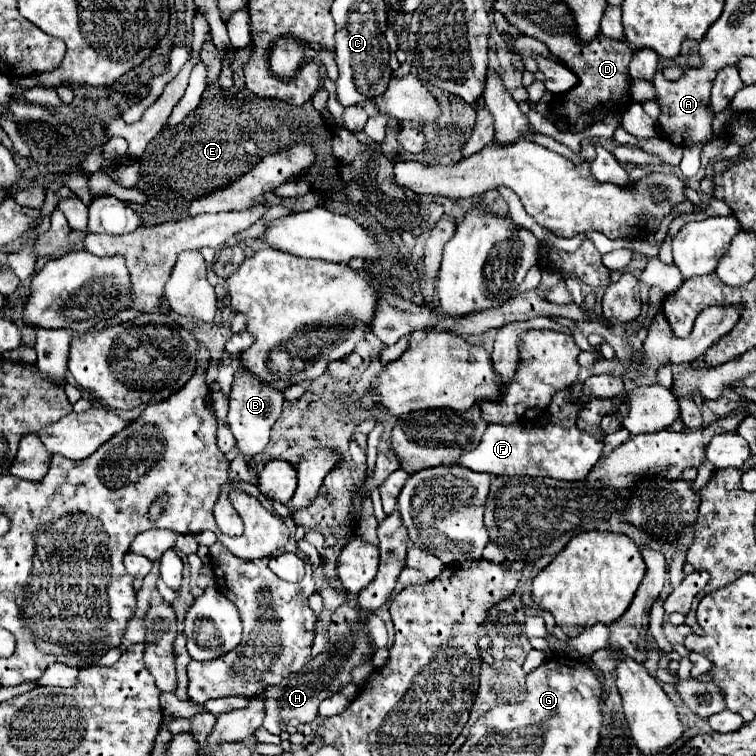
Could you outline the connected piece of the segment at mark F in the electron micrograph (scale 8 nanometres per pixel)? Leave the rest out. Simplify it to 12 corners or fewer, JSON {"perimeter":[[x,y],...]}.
{"perimeter":[[558,392],[540,422],[488,424],[454,464],[586,480],[602,440]]}

